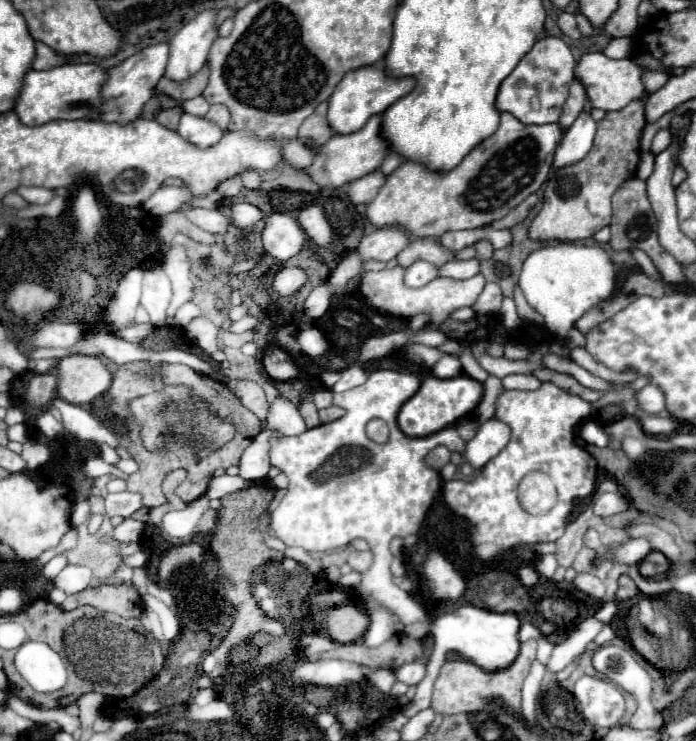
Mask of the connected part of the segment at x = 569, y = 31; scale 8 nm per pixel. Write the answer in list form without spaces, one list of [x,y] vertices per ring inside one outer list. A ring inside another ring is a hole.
[[[563,11],[561,15],[559,15],[559,27],[561,27],[561,31],[567,35],[567,37],[571,37],[571,39],[579,39],[581,37],[581,33],[579,33],[579,29],[577,29],[577,21],[575,21],[575,15],[573,13],[567,13],[567,11]]]

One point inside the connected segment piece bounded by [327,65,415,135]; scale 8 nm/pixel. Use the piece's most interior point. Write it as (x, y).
(368, 91)

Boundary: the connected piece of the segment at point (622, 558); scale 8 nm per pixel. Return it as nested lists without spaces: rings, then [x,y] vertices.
[[[631,539],[627,543],[613,547],[615,561],[625,565],[637,565],[641,559],[647,557],[649,551],[651,551],[651,543],[647,539]]]

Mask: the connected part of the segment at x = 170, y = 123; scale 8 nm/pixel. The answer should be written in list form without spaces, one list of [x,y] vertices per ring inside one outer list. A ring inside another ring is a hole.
[[[171,109],[171,111],[165,111],[165,113],[159,113],[155,119],[169,127],[169,129],[177,129],[177,123],[179,123],[179,117],[181,117],[181,111],[179,109]]]

